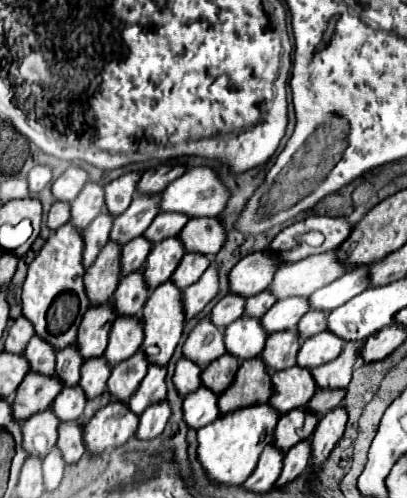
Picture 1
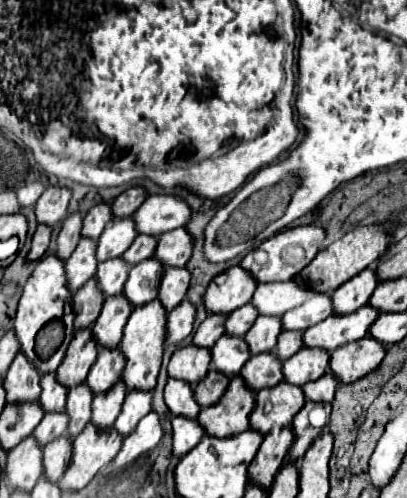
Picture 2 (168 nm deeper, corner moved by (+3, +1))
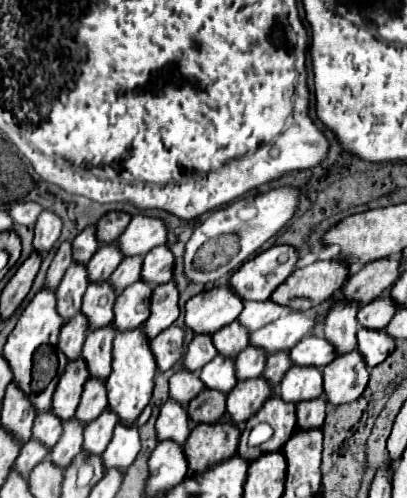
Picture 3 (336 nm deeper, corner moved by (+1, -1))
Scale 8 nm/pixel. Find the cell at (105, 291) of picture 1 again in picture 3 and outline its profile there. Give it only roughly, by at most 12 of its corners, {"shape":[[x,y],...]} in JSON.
{"shape":[[80,311],[64,327],[58,349],[78,359],[90,323]]}

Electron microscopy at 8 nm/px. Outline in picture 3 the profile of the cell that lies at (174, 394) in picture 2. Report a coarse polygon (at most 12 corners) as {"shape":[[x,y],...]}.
{"shape":[[168,399],[156,421],[158,441],[184,445],[192,429],[186,405]]}

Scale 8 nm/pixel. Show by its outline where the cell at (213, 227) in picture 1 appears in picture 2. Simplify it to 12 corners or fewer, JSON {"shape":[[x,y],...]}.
{"shape":[[184,227],[158,237],[154,257],[164,267],[184,267],[192,237]]}

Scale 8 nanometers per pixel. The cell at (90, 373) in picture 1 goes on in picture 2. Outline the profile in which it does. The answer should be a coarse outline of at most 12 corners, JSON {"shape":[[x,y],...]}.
{"shape":[[86,383],[68,391],[68,437],[90,423],[92,393]]}

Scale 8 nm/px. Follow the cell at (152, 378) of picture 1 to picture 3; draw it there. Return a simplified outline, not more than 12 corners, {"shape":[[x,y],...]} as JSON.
{"shape":[[118,423],[102,459],[126,469],[140,451],[136,425]]}

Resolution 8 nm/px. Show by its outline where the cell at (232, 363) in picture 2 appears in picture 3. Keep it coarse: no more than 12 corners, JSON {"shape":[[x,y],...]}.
{"shape":[[216,355],[200,371],[208,389],[232,391],[238,383],[232,357]]}

